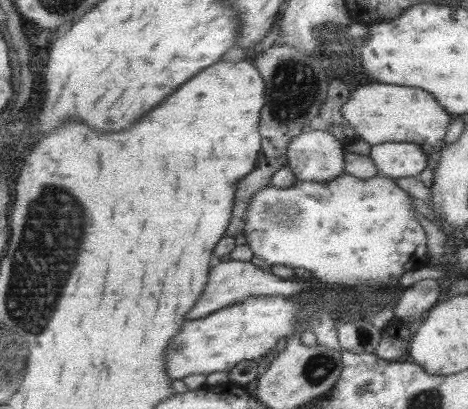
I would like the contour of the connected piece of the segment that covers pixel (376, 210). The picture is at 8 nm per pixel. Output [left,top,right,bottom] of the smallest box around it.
[240,173,429,286]

